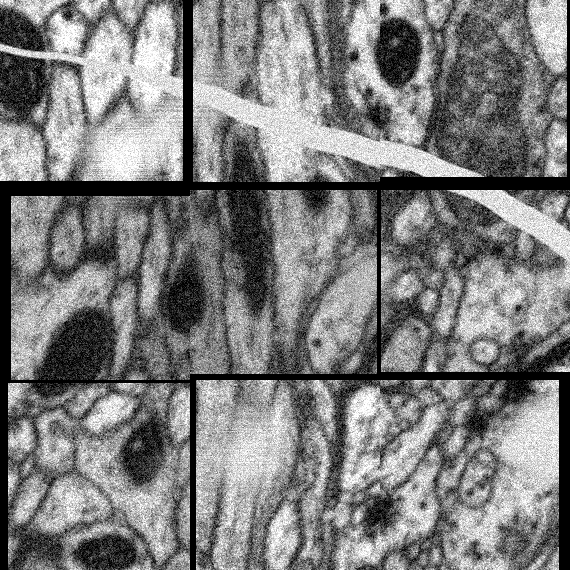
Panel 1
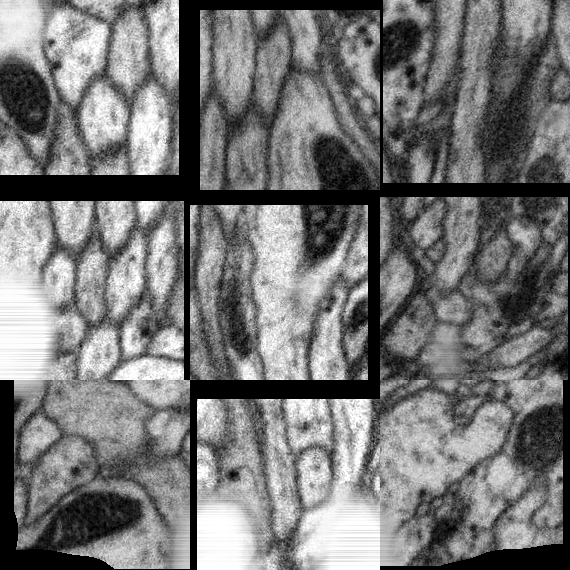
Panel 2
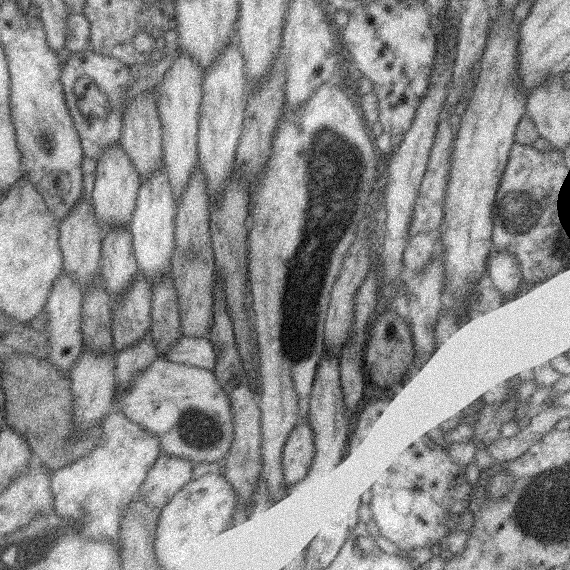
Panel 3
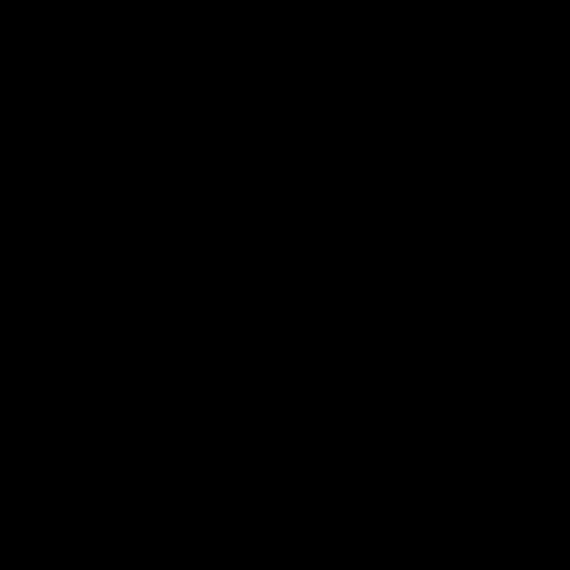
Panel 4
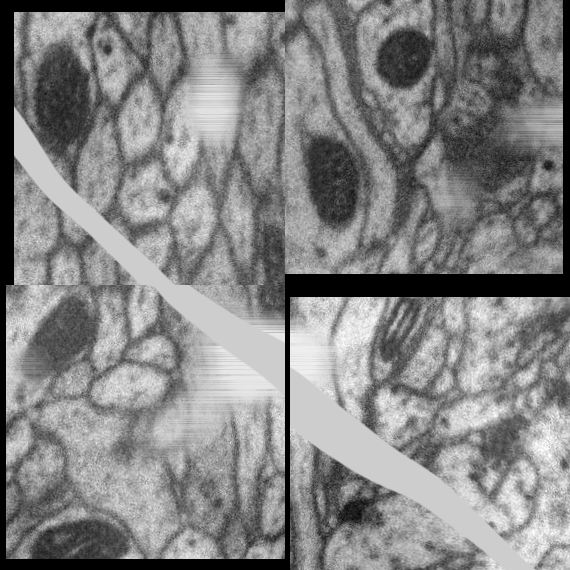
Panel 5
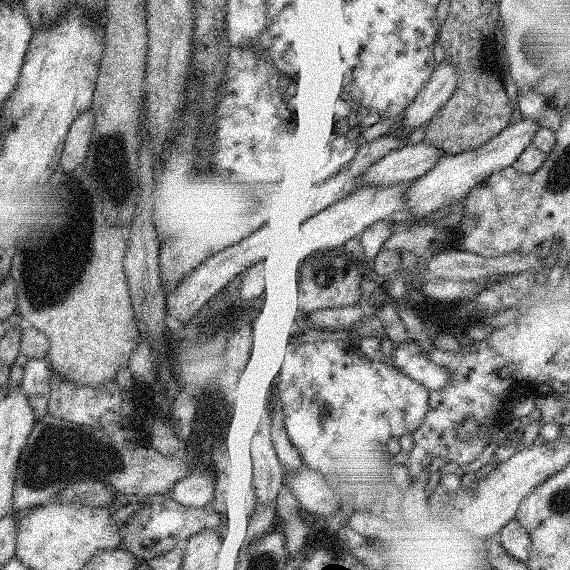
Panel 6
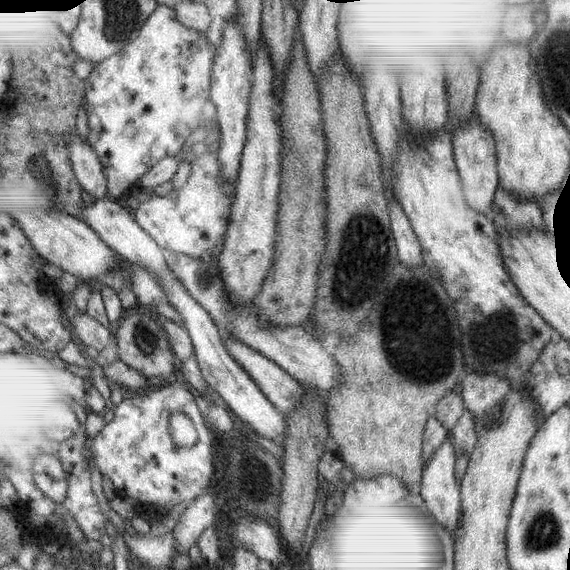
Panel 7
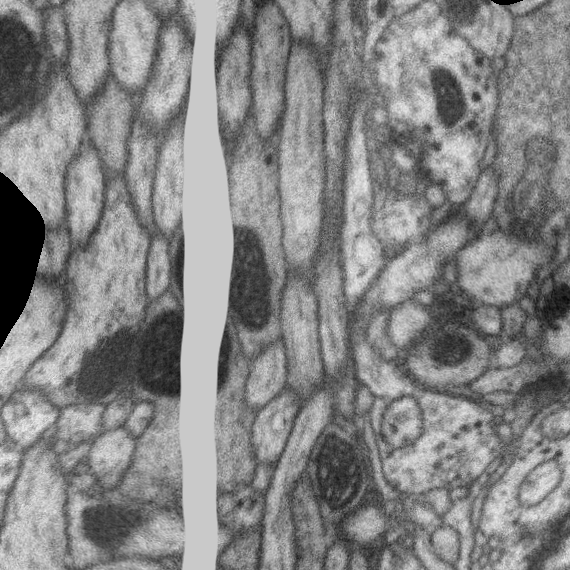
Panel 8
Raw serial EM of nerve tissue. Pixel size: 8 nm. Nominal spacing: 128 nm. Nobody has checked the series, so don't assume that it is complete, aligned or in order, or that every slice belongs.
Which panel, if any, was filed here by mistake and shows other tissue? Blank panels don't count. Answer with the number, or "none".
none

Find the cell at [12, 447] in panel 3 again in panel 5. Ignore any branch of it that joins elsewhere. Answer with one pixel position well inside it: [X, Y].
[18, 441]

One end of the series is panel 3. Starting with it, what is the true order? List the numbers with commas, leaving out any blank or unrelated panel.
3, 2, 5, 1, 8, 7, 6

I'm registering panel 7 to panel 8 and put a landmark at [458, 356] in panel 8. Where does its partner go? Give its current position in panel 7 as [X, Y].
[136, 351]

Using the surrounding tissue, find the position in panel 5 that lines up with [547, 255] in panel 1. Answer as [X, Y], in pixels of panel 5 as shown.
[555, 216]

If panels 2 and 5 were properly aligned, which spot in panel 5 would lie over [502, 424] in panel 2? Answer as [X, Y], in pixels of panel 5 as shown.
[526, 492]

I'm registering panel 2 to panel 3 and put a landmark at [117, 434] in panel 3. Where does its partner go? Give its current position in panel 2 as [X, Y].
[149, 421]

